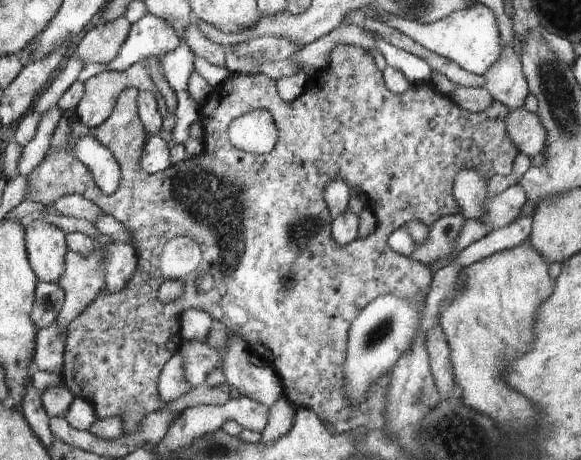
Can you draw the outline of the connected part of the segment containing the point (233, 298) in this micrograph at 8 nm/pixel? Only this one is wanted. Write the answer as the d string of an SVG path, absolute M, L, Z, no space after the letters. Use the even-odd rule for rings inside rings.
M338 45L333 49L330 55L328 66L321 72L317 72L314 76L308 78L306 85L304 85L304 93L302 93L292 105L286 105L286 103L280 99L278 89L276 89L275 79L270 79L270 77L266 77L266 75L246 75L246 73L242 73L242 75L229 75L222 85L213 88L212 93L209 95L208 99L206 99L204 105L201 105L202 109L200 109L199 120L202 123L203 129L204 153L198 157L187 158L184 163L171 165L164 171L149 174L143 170L142 155L147 139L150 136L147 134L144 125L142 125L142 121L139 119L137 109L138 91L139 89L133 87L121 91L116 100L116 105L114 105L114 111L112 111L110 117L107 117L106 121L103 121L98 127L84 125L79 119L70 125L70 127L72 127L72 129L70 129L72 143L76 143L76 141L80 141L82 138L92 138L96 142L100 141L100 145L104 145L104 147L114 155L118 177L117 186L112 195L104 195L104 193L102 193L102 190L96 185L90 169L81 161L78 161L78 159L74 157L72 151L52 151L52 153L47 153L40 164L32 166L30 175L26 175L26 179L28 179L28 183L30 183L30 189L28 189L30 193L26 195L26 200L36 201L36 203L40 203L43 208L52 209L54 203L56 203L60 197L78 194L84 197L84 199L94 203L94 205L98 205L104 213L114 217L114 219L118 219L118 221L126 227L125 232L130 235L130 241L132 241L131 246L135 250L138 263L138 265L136 265L136 271L134 271L134 275L132 275L132 279L124 285L122 291L110 293L106 288L102 289L102 293L98 293L98 297L96 297L94 301L91 301L90 305L70 323L65 340L63 371L60 374L62 376L62 385L68 388L75 398L83 398L86 399L86 401L90 401L95 408L98 418L105 419L118 415L124 421L125 432L136 432L140 429L142 419L146 415L165 406L165 403L158 398L159 390L157 389L157 384L159 383L159 376L161 375L161 370L164 368L166 361L169 361L170 357L179 353L181 344L184 341L184 339L181 338L179 318L186 309L199 308L206 311L218 323L221 322L228 331L238 332L245 339L245 343L249 347L249 352L259 359L262 359L271 370L275 371L281 381L283 393L296 410L304 408L310 409L310 411L316 414L316 417L318 417L320 421L326 421L335 432L351 431L352 429L356 429L356 427L382 429L384 425L386 425L384 409L386 409L386 397L388 397L388 389L390 389L391 373L383 376L373 387L370 387L366 399L364 399L356 409L352 409L352 407L348 405L348 401L346 401L346 397L344 397L344 393L342 393L343 376L341 368L346 358L347 336L351 322L357 317L357 314L364 306L383 294L396 294L397 297L406 300L420 298L426 303L428 291L430 291L430 286L433 283L433 275L430 269L428 269L427 265L419 264L408 256L402 256L394 252L394 250L387 245L388 237L396 229L403 228L403 226L412 219L416 219L424 226L428 227L432 226L434 221L437 221L440 217L461 214L453 197L453 179L456 178L460 169L473 168L487 181L495 175L509 176L513 173L513 162L519 155L519 152L509 141L505 131L505 116L509 113L509 110L497 100L493 100L490 107L481 113L462 110L460 107L457 107L448 96L442 96L440 93L437 93L432 85L425 86L421 84L410 86L403 94L394 94L387 89L383 81L382 71L377 69L377 66L369 57L366 50L358 46ZM257 109L268 111L273 117L276 129L278 129L278 141L276 141L274 149L272 149L270 153L260 155L242 151L242 149L234 147L232 141L230 141L230 137L228 137L228 127L230 127L230 123L232 123L234 119L238 119L238 117L242 117L242 115L246 115L246 113L250 113L250 111ZM337 178L344 180L346 184L358 191L365 198L367 206L370 207L376 218L376 231L374 231L374 233L370 233L368 237L357 238L347 245L339 245L334 240L331 229L331 222L333 219L323 199L323 192L327 184L331 180ZM174 235L188 235L188 237L194 239L198 245L202 245L204 261L202 261L202 265L198 267L196 273L198 273L198 275L200 275L200 273L202 273L202 275L211 275L214 284L212 289L204 292L198 291L196 285L184 285L184 293L182 293L180 299L174 300L170 304L162 304L161 301L158 300L157 294L158 288L160 287L160 279L162 279L162 273L158 271L158 253L160 253L162 245L164 245L170 237L174 237Z

